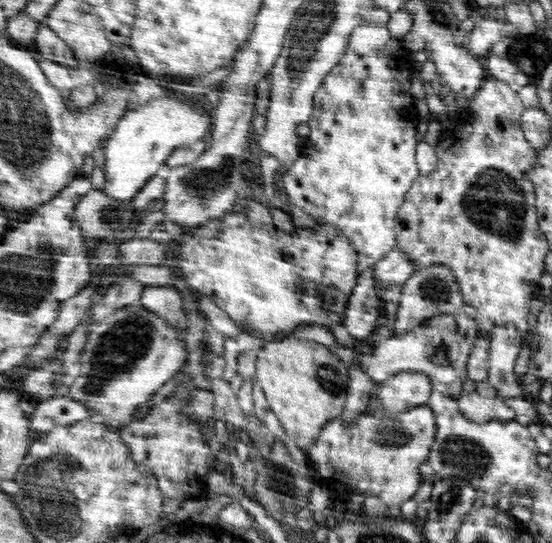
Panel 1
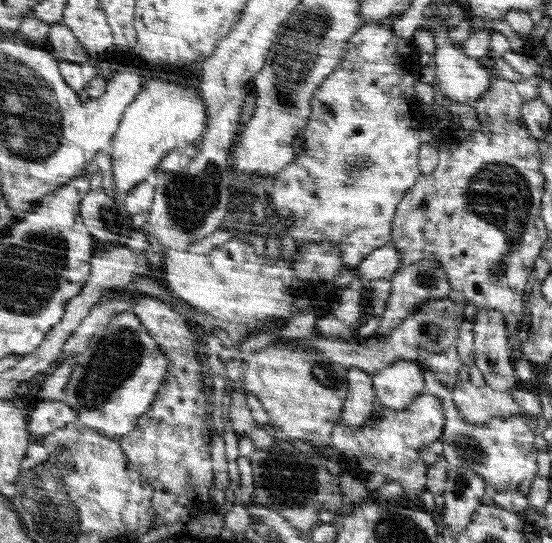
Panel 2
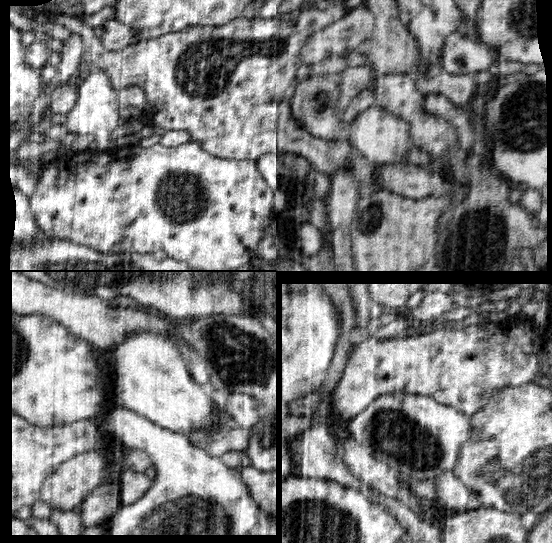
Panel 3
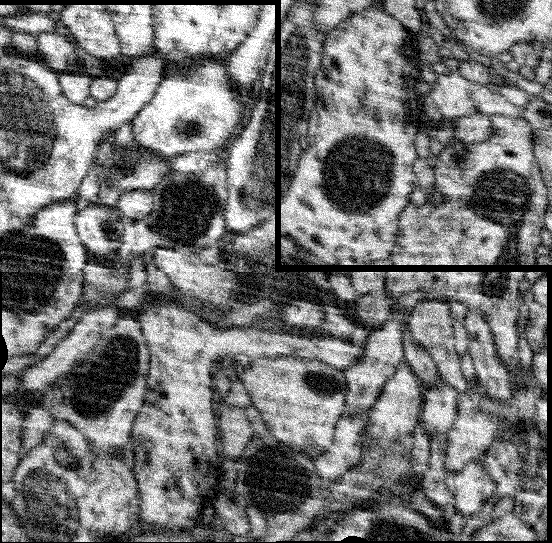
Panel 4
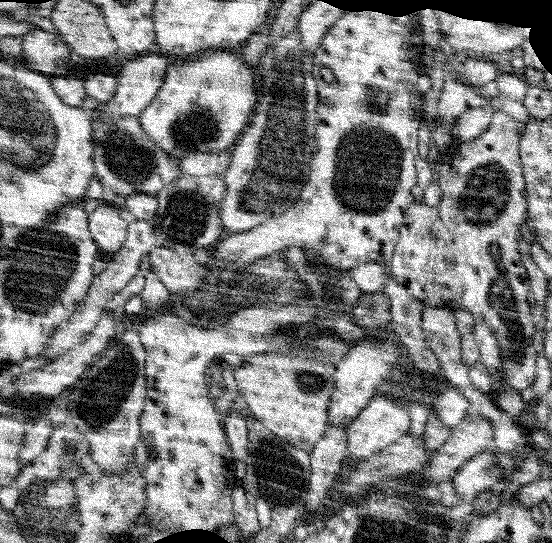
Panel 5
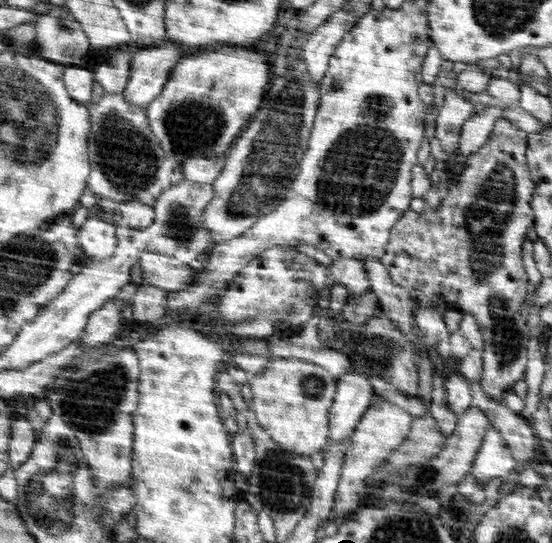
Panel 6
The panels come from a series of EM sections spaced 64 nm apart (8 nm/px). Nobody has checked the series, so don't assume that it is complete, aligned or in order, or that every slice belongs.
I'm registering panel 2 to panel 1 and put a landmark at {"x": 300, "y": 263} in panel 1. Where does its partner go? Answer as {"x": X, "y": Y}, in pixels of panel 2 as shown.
{"x": 290, "y": 265}

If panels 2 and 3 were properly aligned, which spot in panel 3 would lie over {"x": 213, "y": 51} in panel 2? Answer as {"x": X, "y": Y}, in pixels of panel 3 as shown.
{"x": 84, "y": 340}

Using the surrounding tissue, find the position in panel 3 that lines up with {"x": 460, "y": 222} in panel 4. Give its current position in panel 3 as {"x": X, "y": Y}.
{"x": 230, "y": 102}

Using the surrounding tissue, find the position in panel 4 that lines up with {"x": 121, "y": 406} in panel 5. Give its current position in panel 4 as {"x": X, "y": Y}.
{"x": 115, "y": 405}

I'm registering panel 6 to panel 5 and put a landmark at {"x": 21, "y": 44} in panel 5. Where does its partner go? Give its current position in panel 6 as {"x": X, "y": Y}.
{"x": 38, "y": 31}

